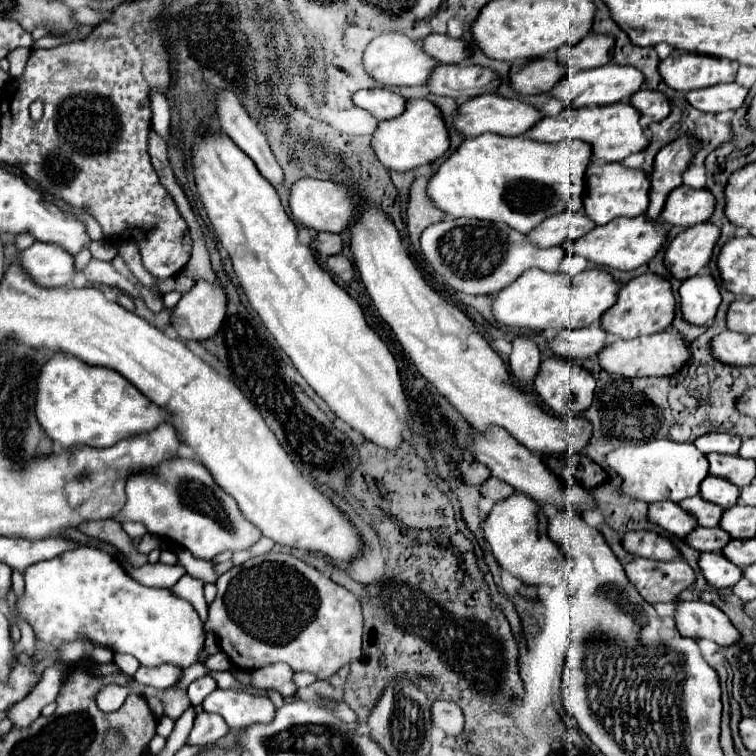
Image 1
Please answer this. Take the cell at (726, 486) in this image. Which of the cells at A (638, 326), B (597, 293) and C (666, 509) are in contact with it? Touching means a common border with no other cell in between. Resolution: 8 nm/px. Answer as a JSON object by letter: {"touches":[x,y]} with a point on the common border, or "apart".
{"A":"apart","B":"apart","C":"apart"}

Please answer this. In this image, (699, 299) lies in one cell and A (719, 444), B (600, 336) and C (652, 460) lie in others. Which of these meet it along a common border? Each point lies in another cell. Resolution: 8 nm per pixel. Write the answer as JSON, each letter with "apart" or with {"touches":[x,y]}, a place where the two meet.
{"A":"apart","B":"apart","C":"apart"}

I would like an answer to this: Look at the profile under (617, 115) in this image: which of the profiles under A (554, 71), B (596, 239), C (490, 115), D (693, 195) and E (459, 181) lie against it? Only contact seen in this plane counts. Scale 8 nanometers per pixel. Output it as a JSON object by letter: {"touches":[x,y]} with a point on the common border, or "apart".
{"A":"apart","B":"apart","C":{"touches":[534,125]},"D":"apart","E":{"touches":[564,140]}}

